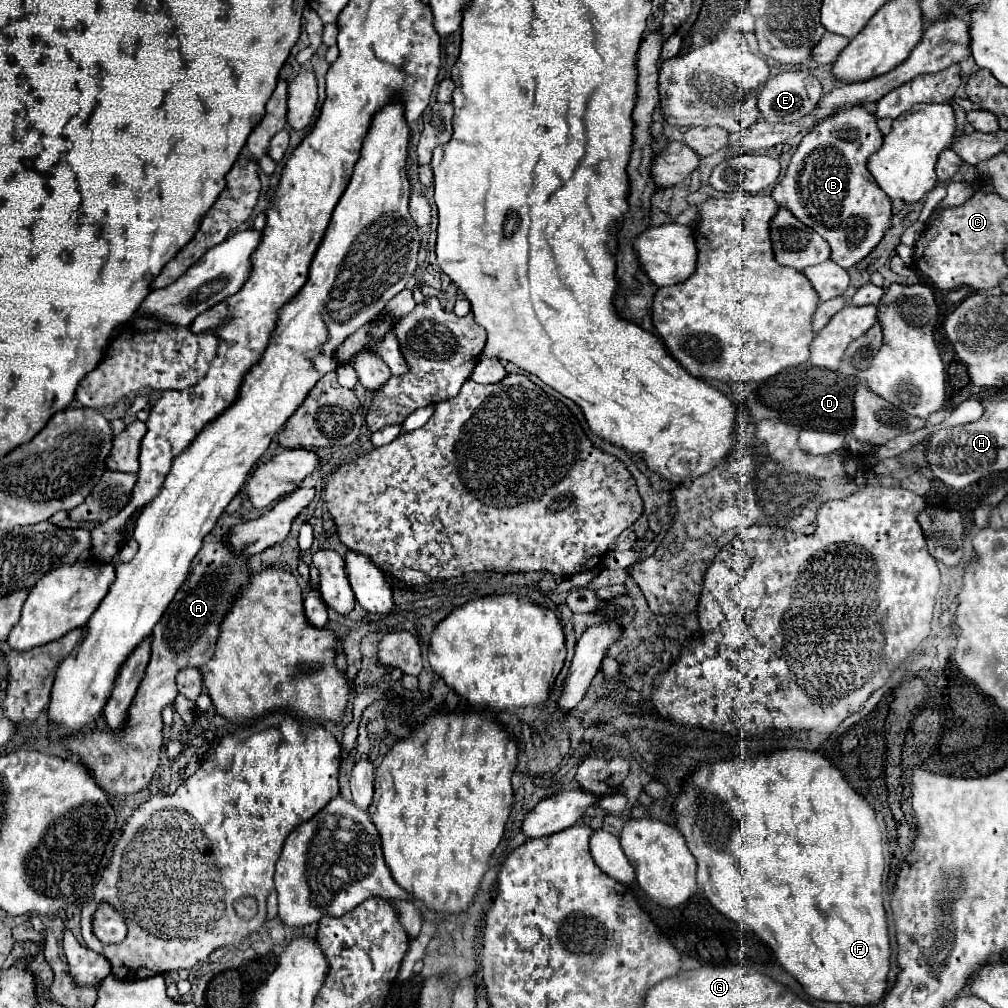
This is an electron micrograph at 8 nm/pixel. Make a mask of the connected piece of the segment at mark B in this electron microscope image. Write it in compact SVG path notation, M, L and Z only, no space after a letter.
M853 105L849 109L839 109L829 119L817 123L799 143L797 151L791 157L787 173L781 183L775 185L771 197L785 209L789 209L797 219L815 229L831 247L831 259L843 269L853 267L865 259L883 239L883 233L891 229L891 199L885 197L881 187L873 181L873 175L867 169L867 161L881 147L883 135L877 127L877 117L865 105Z

